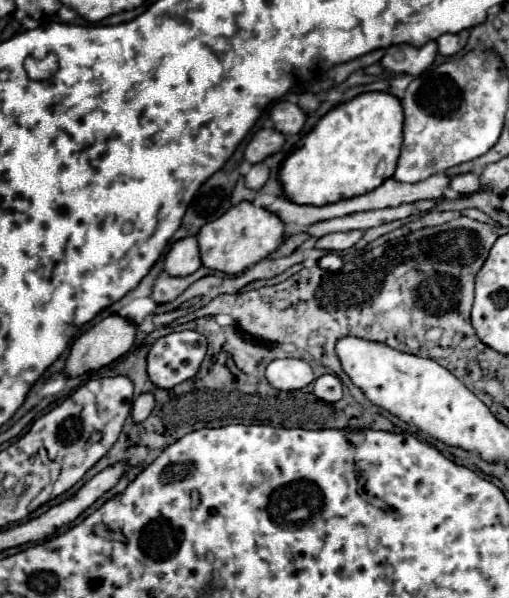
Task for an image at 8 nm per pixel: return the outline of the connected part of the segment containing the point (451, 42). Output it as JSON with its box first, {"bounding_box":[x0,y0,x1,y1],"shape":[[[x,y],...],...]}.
{"bounding_box":[437,34,467,56],"shape":[[[443,34],[443,36],[439,36],[437,38],[439,54],[443,54],[443,56],[457,54],[465,46],[465,40],[467,40],[467,34]]]}

